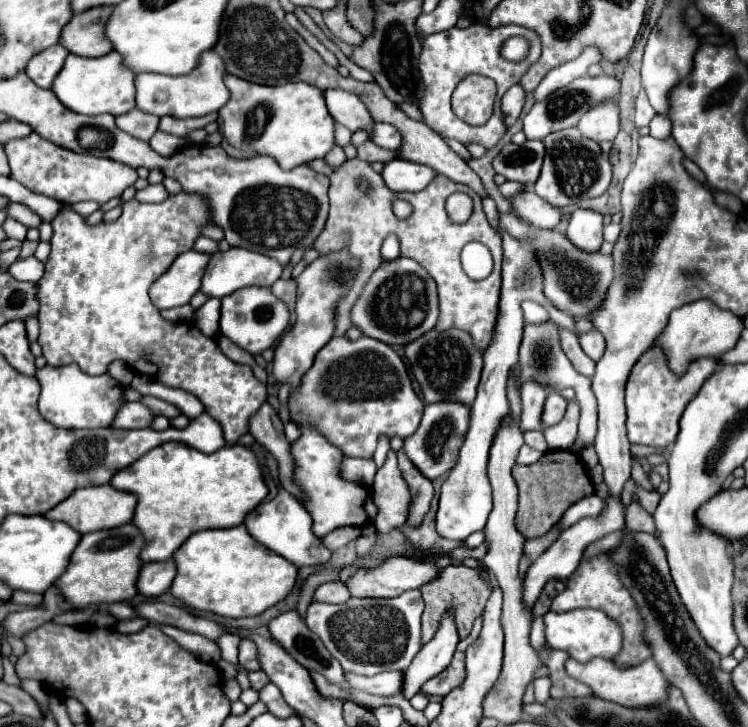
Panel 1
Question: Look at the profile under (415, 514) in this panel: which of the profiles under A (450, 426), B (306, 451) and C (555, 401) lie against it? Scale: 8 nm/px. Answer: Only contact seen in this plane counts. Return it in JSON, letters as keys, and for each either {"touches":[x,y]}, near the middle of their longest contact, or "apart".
{"A":{"touches":[415,468]},"B":"apart","C":"apart"}

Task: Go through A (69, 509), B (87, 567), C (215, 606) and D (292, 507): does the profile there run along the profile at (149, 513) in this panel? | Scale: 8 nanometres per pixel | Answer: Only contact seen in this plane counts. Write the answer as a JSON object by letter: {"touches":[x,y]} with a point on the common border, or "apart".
{"A":{"touches":[127,491]},"B":{"touches":[144,540]},"C":{"touches":[205,529]},"D":{"touches":[252,510]}}

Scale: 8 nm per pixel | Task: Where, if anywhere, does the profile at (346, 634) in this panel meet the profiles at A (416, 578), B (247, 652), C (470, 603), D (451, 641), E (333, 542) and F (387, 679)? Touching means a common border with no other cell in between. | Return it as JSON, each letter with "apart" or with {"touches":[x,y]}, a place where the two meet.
{"A":{"touches":[387,597]},"B":"apart","C":{"touches":[421,615]},"D":{"touches":[415,657]},"E":"apart","F":{"touches":[373,675]}}

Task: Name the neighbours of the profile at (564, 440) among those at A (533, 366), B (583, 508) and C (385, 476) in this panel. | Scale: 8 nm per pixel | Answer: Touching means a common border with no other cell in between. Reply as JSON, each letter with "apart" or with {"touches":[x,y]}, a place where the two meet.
{"A":{"touches":[577,423]},"B":"apart","C":"apart"}

